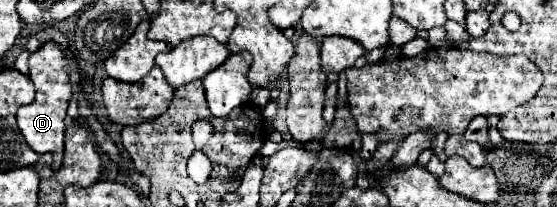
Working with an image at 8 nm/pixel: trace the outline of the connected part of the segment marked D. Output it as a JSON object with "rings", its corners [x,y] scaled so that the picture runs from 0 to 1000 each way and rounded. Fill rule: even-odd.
{"rings":[[[81,203],[66,251],[52,280],[52,377],[63,406],[63,483],[48,512],[38,512],[31,531],[31,599],[38,647],[45,657],[48,696],[66,734],[81,744],[92,734],[95,763],[95,821],[110,812],[113,773],[113,657],[117,657],[117,560],[120,512],[127,493],[127,406],[124,367],[113,319],[113,251],[102,203]]]}

